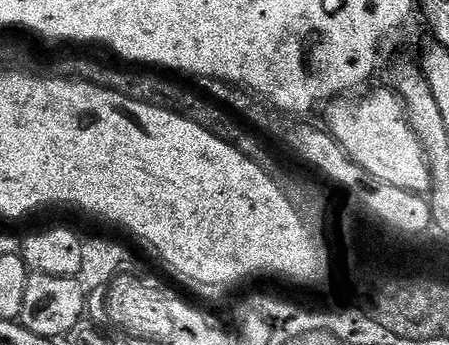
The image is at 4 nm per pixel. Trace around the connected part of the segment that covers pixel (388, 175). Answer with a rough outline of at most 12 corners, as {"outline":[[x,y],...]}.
{"outline":[[392,88],[328,102],[328,132],[363,171],[428,194],[433,184]]}

